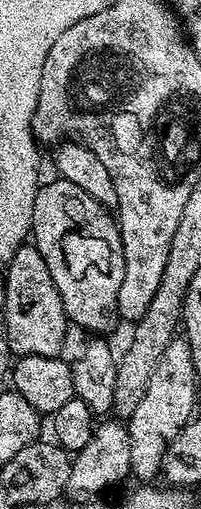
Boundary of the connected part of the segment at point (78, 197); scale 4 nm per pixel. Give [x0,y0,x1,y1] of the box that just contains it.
[31,179,125,335]

